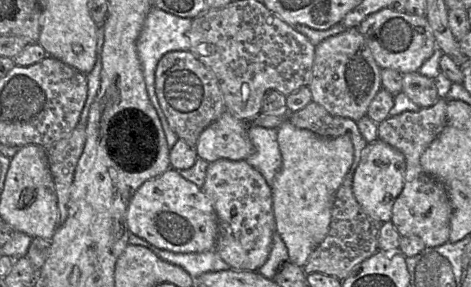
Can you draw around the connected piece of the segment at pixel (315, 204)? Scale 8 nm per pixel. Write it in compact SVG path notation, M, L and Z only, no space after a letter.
M289 119L277 128L277 140L282 155L282 167L271 186L275 230L286 245L288 261L303 268L311 253L328 234L335 194L351 168L354 148L347 135L334 138L321 137L311 130L297 128Z

